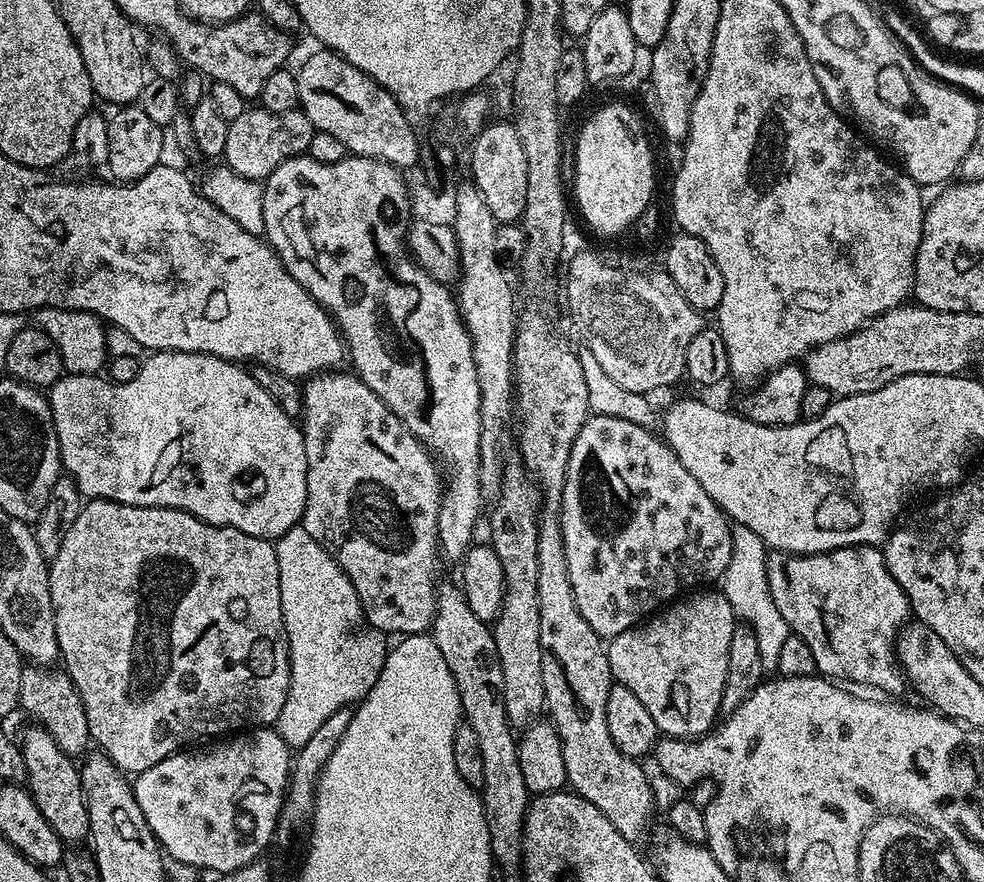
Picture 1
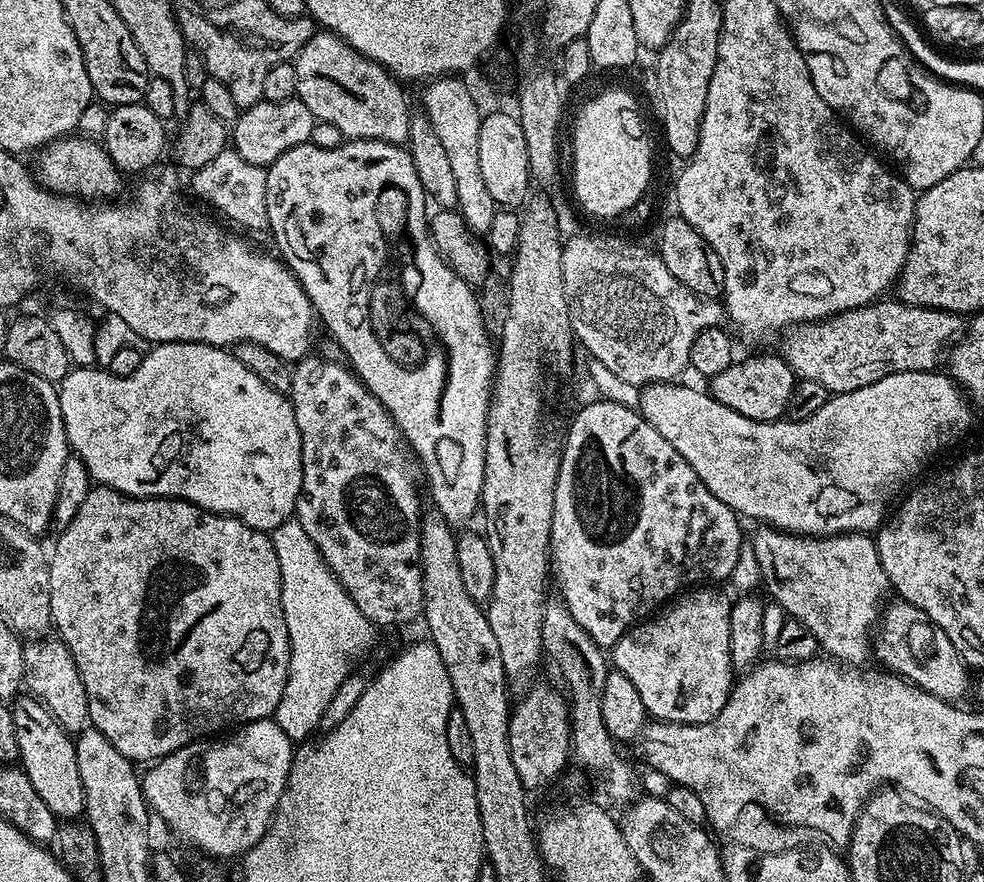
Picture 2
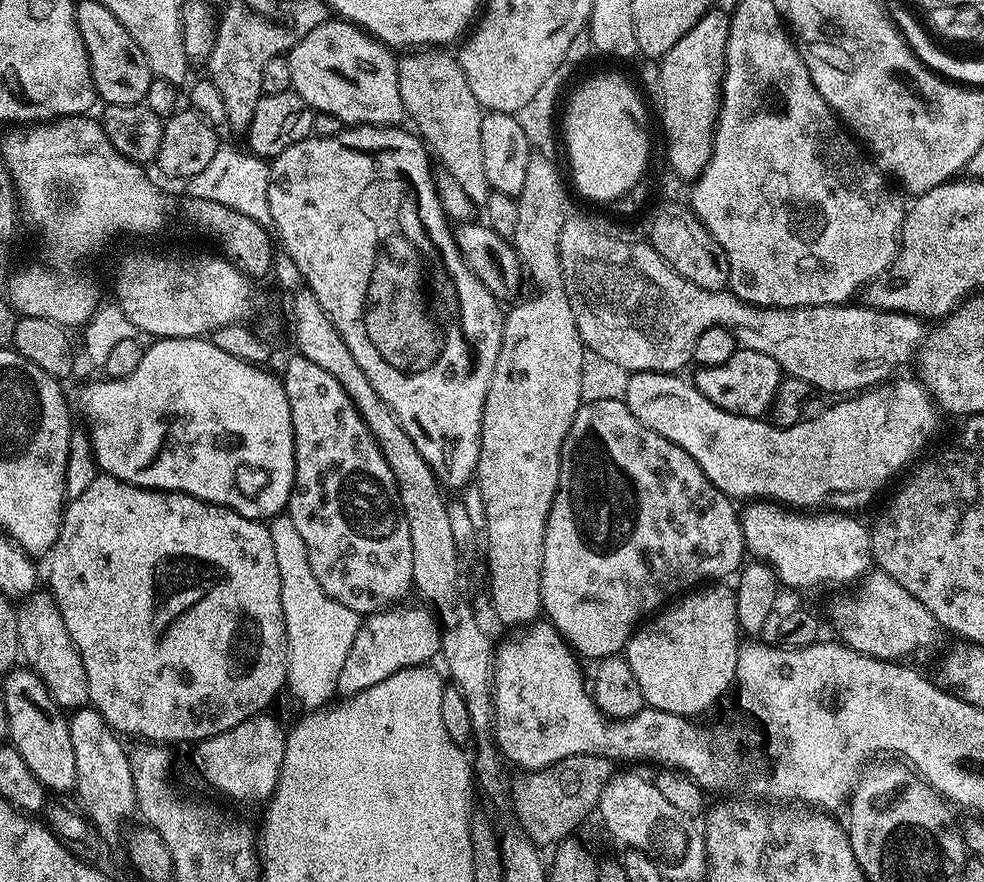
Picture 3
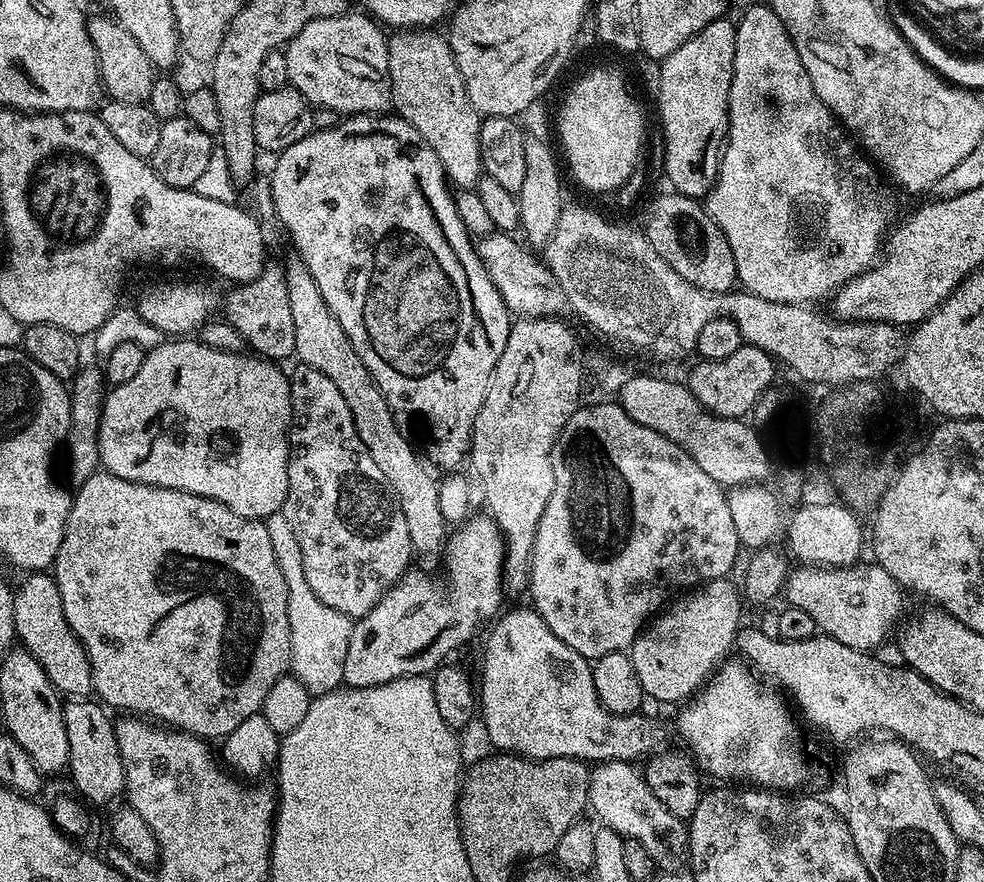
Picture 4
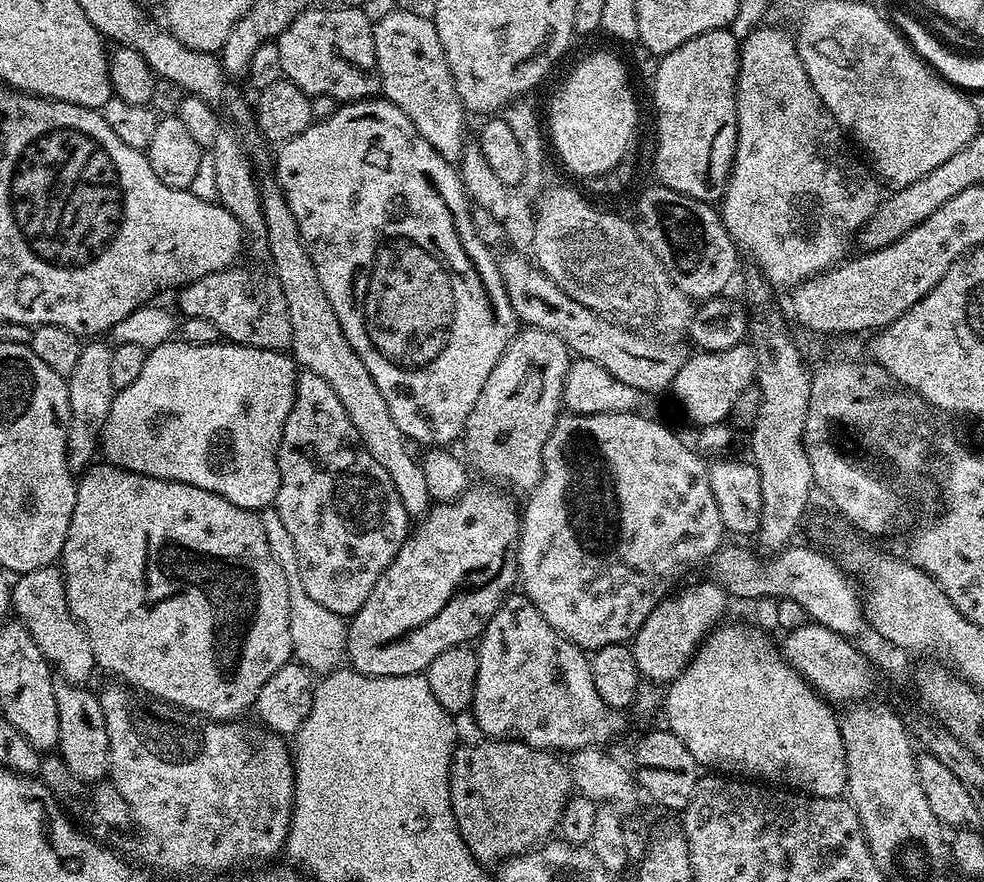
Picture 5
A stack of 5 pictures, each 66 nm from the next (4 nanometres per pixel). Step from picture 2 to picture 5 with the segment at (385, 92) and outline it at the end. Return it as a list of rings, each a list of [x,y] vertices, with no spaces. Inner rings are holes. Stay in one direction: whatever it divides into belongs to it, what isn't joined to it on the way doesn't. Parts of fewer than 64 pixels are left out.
[[[312,8],[309,12],[303,12],[288,29],[283,32],[275,41],[278,46],[278,54],[282,54],[282,70],[285,77],[292,81],[294,86],[298,86],[303,90],[309,98],[318,95],[329,95],[339,102],[351,102],[353,100],[371,100],[381,95],[380,71],[376,65],[376,54],[374,48],[374,38],[372,37],[373,17],[367,16],[364,8]]]

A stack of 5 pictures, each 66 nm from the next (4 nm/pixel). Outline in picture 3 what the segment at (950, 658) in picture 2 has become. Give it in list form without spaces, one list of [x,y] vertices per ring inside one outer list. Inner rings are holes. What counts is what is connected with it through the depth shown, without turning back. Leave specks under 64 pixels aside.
[[[874,570],[860,586],[854,596],[838,601],[832,610],[832,620],[840,631],[839,639],[843,643],[864,656],[893,662],[906,660],[916,652],[928,652],[933,648],[940,635],[937,620],[922,602],[903,589],[894,578]]]

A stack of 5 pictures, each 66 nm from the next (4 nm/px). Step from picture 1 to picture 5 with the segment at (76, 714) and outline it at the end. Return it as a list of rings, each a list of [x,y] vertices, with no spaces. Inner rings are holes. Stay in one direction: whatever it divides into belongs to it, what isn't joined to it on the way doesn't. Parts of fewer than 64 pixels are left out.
[[[49,566],[19,573],[12,584],[11,611],[15,619],[30,630],[30,638],[34,638],[44,659],[63,679],[81,686],[89,683],[87,680],[92,672],[97,671],[94,650],[90,646],[90,638],[84,633],[84,625],[76,621],[70,610],[64,574],[59,567]]]

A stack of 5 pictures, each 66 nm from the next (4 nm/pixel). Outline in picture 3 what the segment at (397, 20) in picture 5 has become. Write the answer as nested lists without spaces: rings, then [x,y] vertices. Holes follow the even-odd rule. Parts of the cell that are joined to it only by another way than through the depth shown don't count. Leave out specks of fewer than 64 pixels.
[[[416,50],[411,54],[399,57],[395,65],[398,70],[398,90],[402,94],[402,106],[407,119],[412,119],[411,127],[418,133],[433,157],[440,159],[439,167],[454,177],[454,182],[462,186],[462,194],[477,206],[488,201],[489,186],[486,178],[486,165],[482,163],[482,118],[484,112],[478,98],[474,98],[474,90],[470,90],[470,82],[466,82],[466,74],[462,70],[459,59],[455,55],[447,56],[444,50]]]

